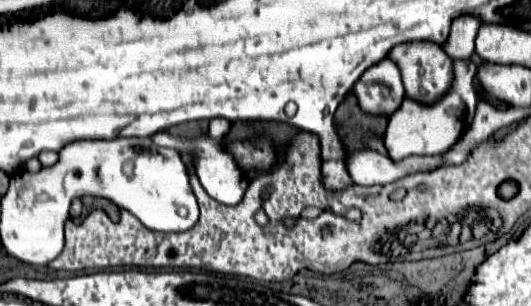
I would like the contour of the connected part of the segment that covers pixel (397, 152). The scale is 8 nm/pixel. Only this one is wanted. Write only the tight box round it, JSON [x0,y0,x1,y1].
[385,60,477,161]

